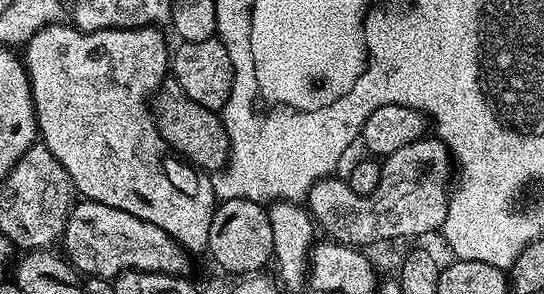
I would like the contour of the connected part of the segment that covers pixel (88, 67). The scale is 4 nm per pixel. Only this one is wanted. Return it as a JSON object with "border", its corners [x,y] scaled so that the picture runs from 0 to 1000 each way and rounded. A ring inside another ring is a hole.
{"border":[[[127,78],[81,85],[55,139],[46,143],[42,218],[46,248],[53,262],[53,306],[61,327],[61,384],[68,398],[74,490],[83,493],[86,514],[94,514],[94,527],[101,527],[101,541],[108,548],[116,582],[123,582],[136,646],[158,684],[189,690],[197,704],[233,718],[233,731],[248,731],[248,745],[285,759],[285,772],[296,772],[314,813],[322,813],[336,844],[347,850],[349,864],[375,864],[384,840],[384,776],[395,707],[392,619],[371,578],[349,561],[346,548],[335,541],[305,493],[303,476],[296,469],[296,449],[289,439],[289,401],[278,367],[278,347],[283,340],[289,306],[296,299],[296,279],[305,272],[314,235],[314,180],[309,163],[303,170],[303,126],[296,109],[294,95],[276,92],[270,99],[184,99],[154,112],[151,99]]]}

